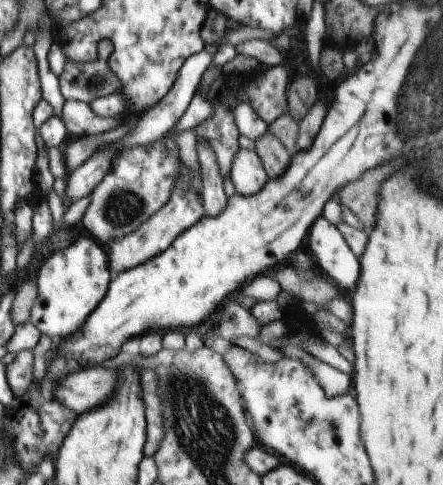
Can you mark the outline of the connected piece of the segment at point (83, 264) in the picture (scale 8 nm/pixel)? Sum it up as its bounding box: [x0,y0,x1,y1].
[29,232,111,343]

